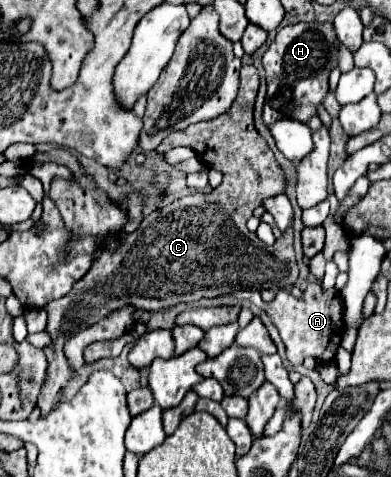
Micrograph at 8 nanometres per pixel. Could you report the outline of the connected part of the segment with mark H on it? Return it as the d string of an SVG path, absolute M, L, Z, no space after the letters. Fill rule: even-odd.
M298 22L280 28L274 42L262 56L262 64L268 80L268 94L264 104L264 124L272 126L278 120L290 118L308 122L318 116L318 106L324 102L328 78L332 68L338 66L338 36L332 22ZM308 74L308 76L300 76Z

